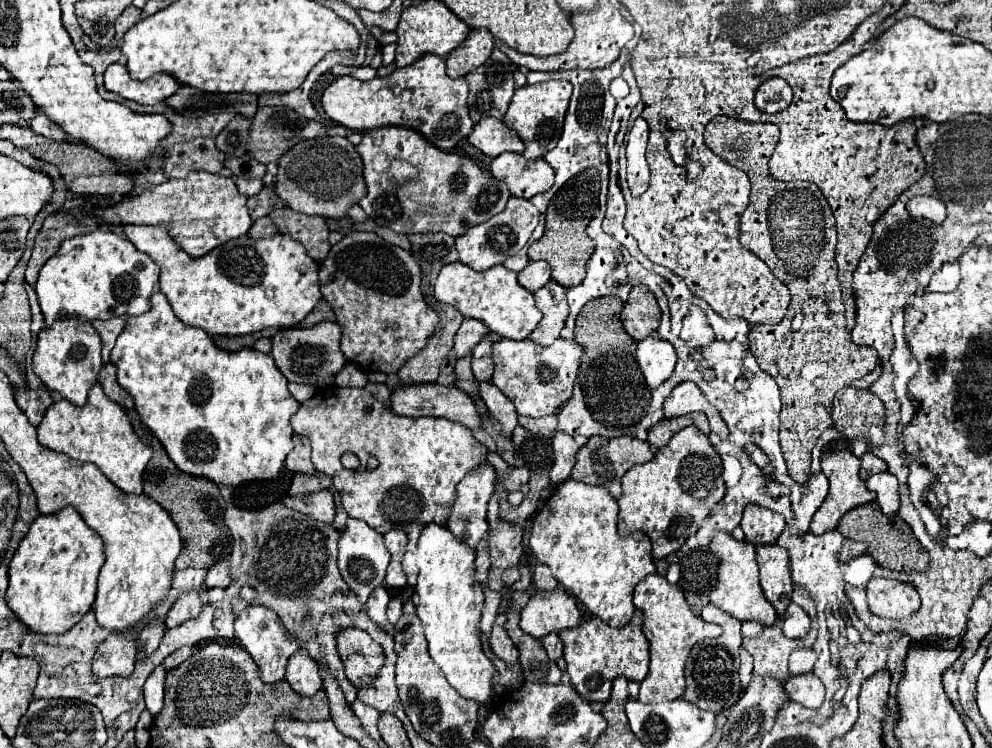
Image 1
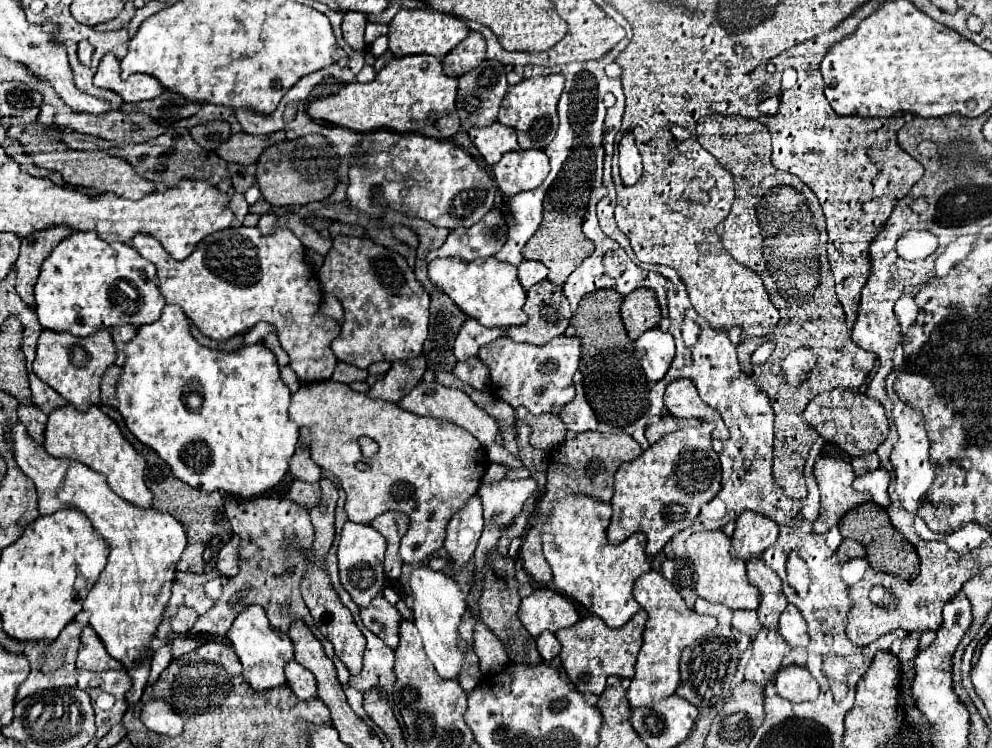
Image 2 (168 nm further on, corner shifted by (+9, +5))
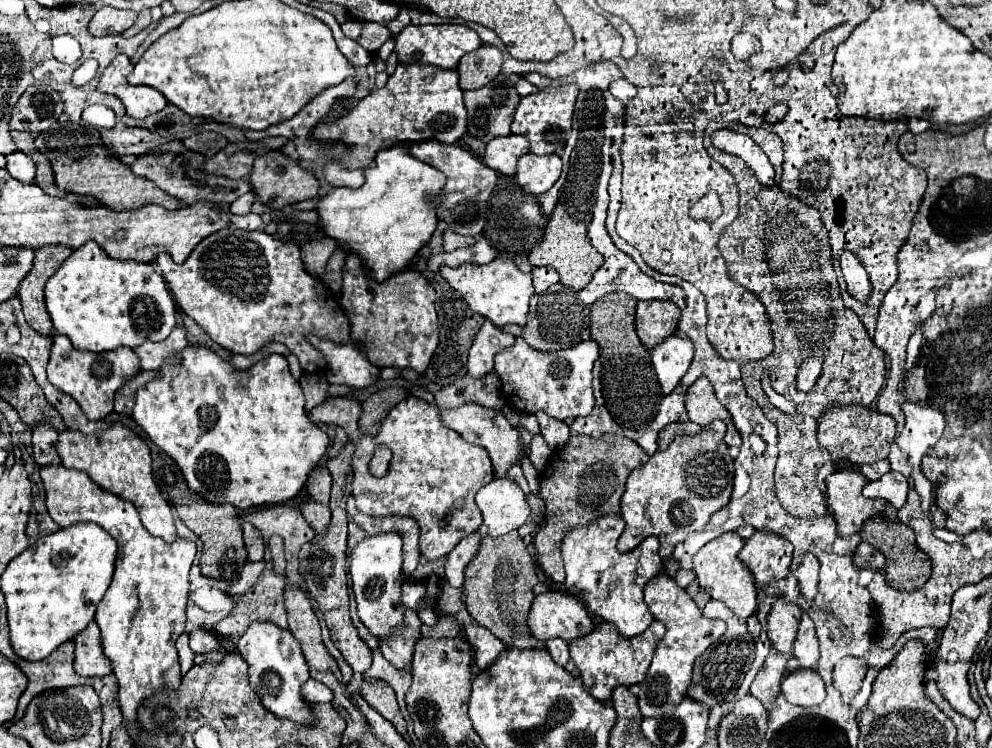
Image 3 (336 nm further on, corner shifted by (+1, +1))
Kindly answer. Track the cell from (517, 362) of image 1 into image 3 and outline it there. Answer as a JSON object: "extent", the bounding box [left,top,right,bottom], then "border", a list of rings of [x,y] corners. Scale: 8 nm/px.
{"extent":[494,338,600,420],"border":[[[516,338],[516,344],[510,350],[504,350],[496,356],[494,370],[498,372],[502,382],[502,396],[512,408],[522,414],[544,410],[558,420],[568,420],[588,416],[594,408],[592,368],[598,356],[600,352],[594,340],[580,342],[574,348],[558,352],[538,352],[532,350],[522,338]]]}

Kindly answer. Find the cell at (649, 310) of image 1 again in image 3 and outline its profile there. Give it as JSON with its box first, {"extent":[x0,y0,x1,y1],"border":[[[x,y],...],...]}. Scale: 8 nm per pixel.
{"extent":[636,300,680,350],"border":[[[670,300],[638,302],[636,332],[648,350],[658,346],[668,336],[672,336],[678,328],[678,320],[680,308]]]}

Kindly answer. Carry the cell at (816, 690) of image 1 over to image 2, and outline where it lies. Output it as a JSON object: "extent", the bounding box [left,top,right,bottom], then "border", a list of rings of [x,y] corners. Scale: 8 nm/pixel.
{"extent":[776,666,818,702],"border":[[[786,666],[776,674],[778,696],[790,702],[806,702],[818,696],[818,682],[804,666]]]}

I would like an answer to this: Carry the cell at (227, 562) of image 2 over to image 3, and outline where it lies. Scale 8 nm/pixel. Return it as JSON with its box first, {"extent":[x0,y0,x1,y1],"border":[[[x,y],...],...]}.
{"extent":[242,522,266,562],"border":[[[244,522],[242,530],[244,530],[244,544],[246,544],[246,550],[248,550],[248,560],[252,560],[252,562],[262,560],[262,550],[266,548],[266,544],[262,540],[260,530],[254,528],[250,522]]]}

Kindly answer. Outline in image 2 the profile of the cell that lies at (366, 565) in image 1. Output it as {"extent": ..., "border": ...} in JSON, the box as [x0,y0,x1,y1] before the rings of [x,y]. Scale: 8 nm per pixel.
{"extent":[338,522,386,606],"border":[[[346,522],[342,528],[342,536],[338,542],[338,574],[344,590],[352,596],[352,600],[358,606],[368,606],[372,598],[382,590],[384,586],[384,552],[386,552],[386,540],[382,534],[378,534],[372,526]]]}

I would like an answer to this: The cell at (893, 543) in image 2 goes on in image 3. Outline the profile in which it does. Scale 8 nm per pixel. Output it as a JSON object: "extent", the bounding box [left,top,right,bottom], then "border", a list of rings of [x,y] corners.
{"extent":[860,516,932,592],"border":[[[876,516],[870,522],[866,522],[866,526],[862,528],[860,534],[862,534],[862,540],[870,542],[878,550],[882,550],[882,554],[886,556],[886,580],[888,580],[888,584],[892,588],[902,590],[902,592],[918,590],[930,578],[930,572],[932,572],[930,558],[916,546],[914,530],[908,528],[906,524],[902,524],[902,522],[888,522],[888,520]]]}

